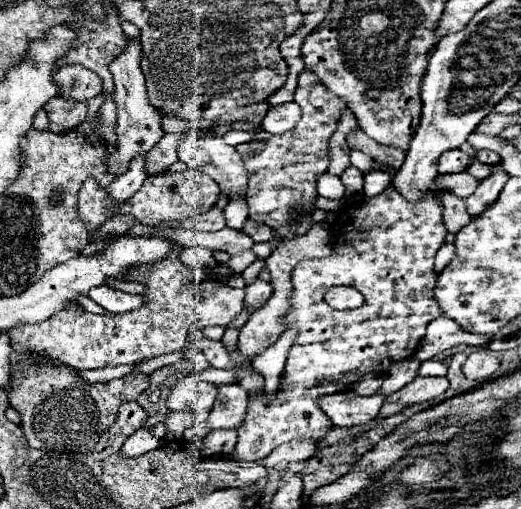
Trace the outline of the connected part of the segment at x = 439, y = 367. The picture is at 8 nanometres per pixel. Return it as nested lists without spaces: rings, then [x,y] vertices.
[[[429,359],[429,361],[423,361],[421,367],[419,367],[419,375],[423,377],[435,377],[435,375],[447,375],[447,363],[445,361],[439,361],[439,359]]]

